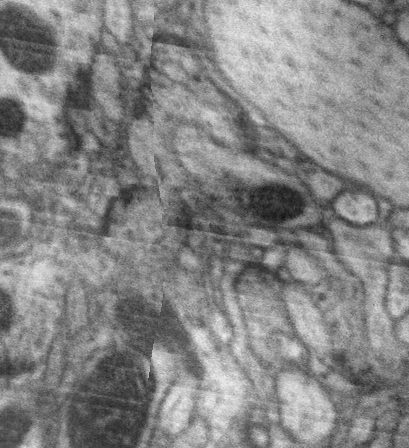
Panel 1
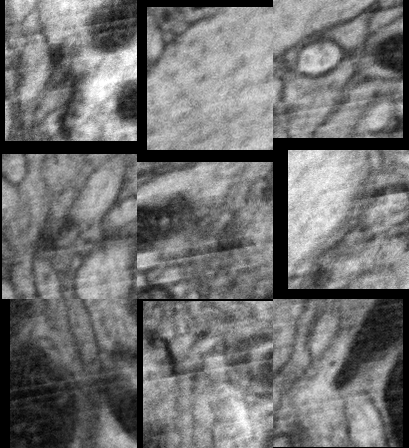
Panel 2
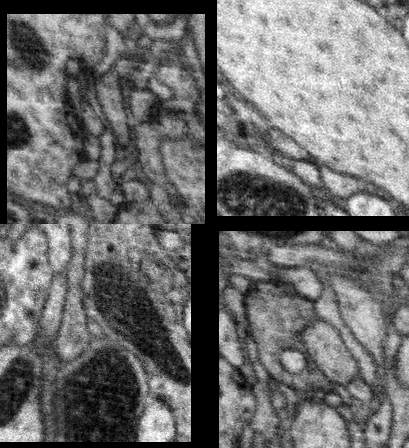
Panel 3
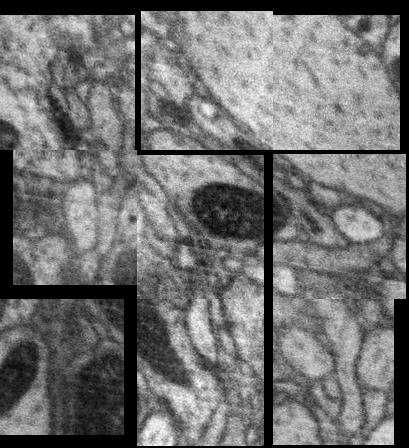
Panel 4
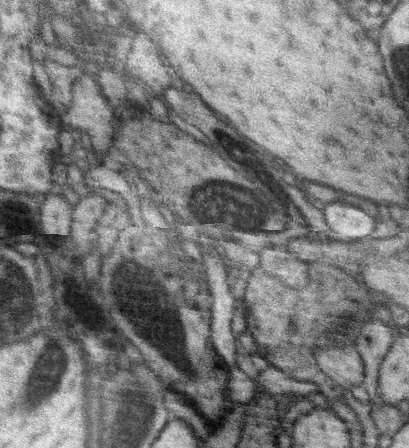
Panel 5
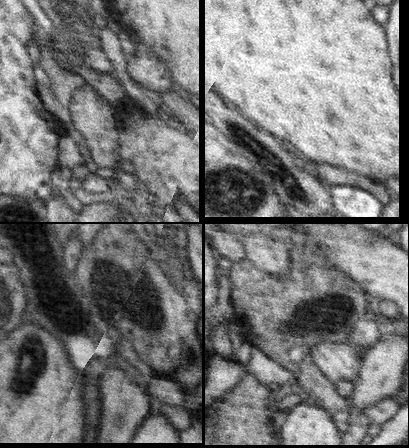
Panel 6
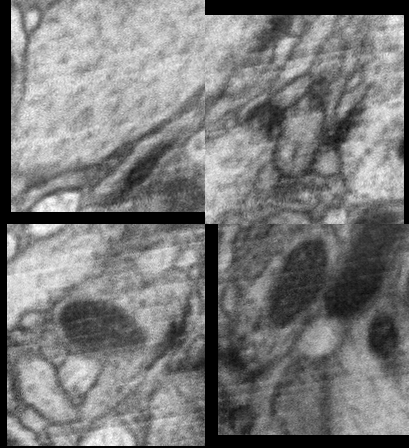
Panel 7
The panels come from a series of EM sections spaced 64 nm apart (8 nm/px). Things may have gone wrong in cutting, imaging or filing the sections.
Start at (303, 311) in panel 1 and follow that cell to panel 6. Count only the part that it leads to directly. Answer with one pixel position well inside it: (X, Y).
(339, 362)

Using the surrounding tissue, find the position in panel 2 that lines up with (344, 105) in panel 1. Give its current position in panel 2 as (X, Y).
(212, 122)

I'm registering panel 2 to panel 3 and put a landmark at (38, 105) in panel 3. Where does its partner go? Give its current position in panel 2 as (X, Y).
(108, 82)

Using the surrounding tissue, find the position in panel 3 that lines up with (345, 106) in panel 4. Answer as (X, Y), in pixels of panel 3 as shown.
(367, 84)

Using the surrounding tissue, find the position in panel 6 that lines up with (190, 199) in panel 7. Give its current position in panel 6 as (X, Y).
(222, 196)

